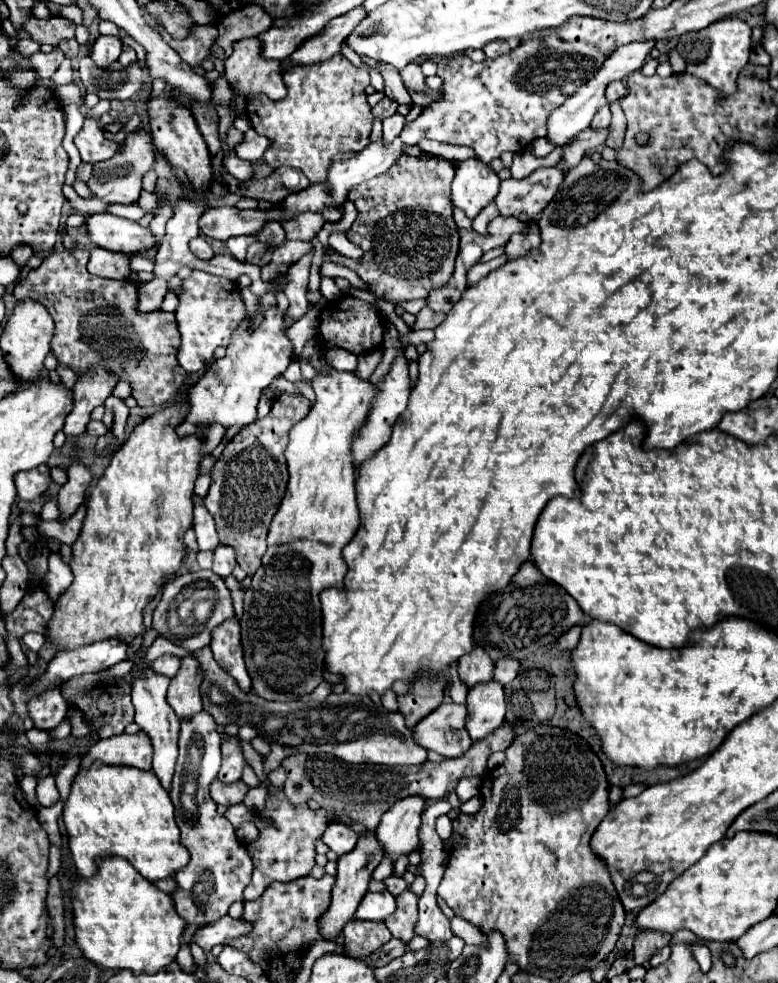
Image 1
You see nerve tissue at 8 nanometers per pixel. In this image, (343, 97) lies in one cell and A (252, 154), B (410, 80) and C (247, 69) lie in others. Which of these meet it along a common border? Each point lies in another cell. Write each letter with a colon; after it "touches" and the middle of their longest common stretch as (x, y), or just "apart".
A: touches (263, 135)
B: apart
C: touches (266, 96)

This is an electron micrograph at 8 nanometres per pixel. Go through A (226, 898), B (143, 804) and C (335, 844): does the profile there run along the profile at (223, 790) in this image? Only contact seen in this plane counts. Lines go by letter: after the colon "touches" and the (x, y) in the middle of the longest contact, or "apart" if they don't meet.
A: touches (209, 792)
B: apart
C: apart

